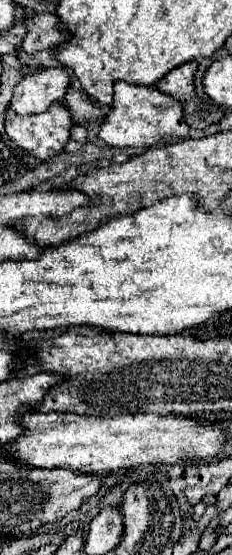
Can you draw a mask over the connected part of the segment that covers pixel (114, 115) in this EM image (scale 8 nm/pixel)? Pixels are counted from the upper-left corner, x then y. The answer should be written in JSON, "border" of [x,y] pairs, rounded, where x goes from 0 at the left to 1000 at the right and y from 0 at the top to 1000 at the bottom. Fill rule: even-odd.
{"border":[[[496,148],[496,173],[470,205],[427,227],[427,249],[470,263],[668,263],[668,259],[746,259],[815,245],[815,227],[789,216],[789,191],[642,155],[573,155],[547,148]]]}

